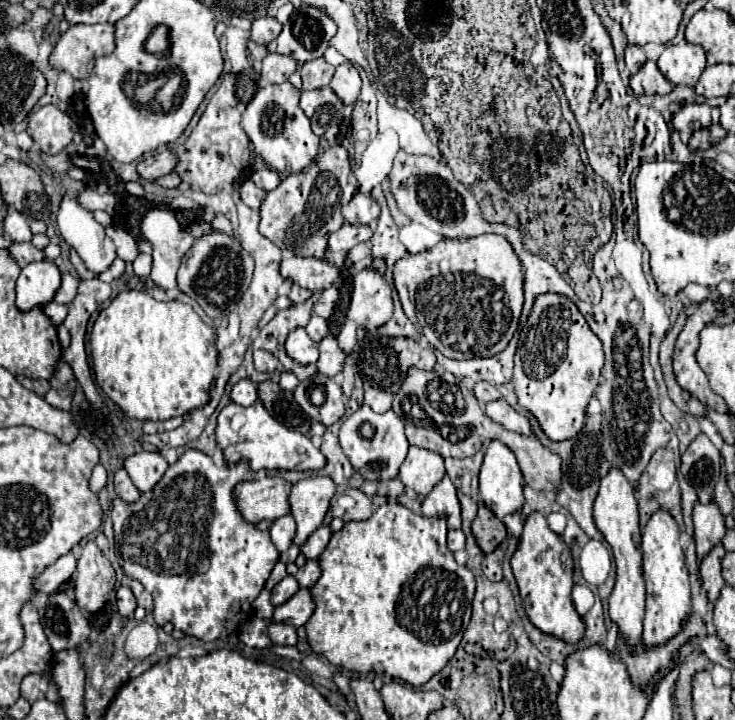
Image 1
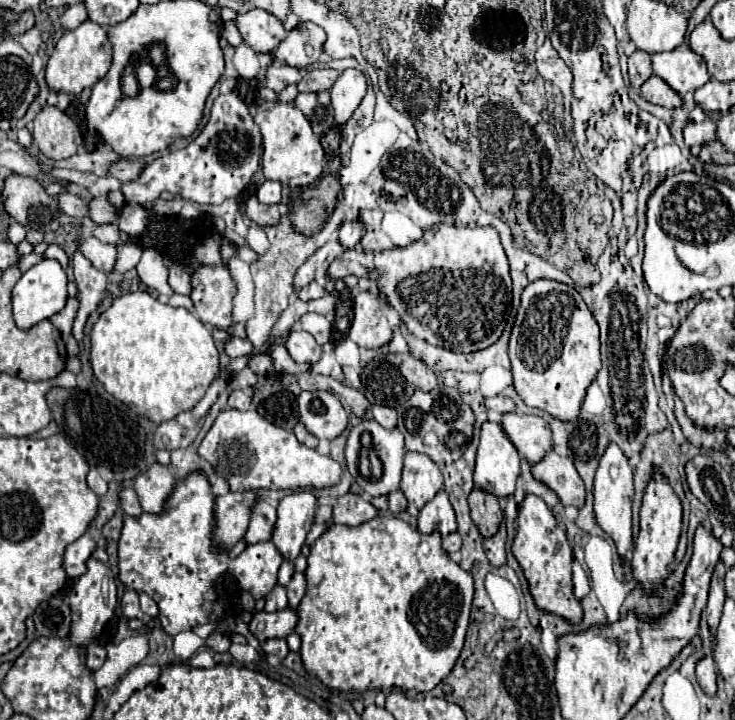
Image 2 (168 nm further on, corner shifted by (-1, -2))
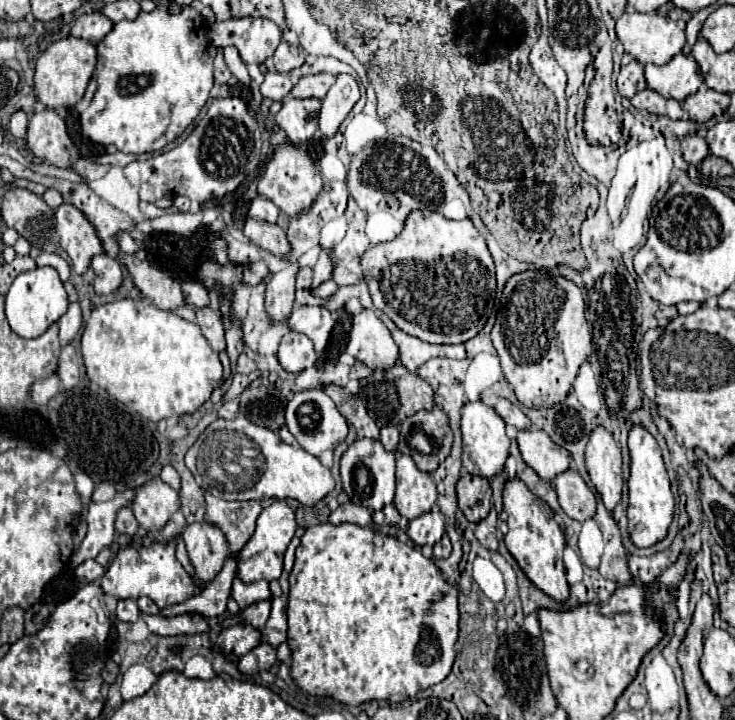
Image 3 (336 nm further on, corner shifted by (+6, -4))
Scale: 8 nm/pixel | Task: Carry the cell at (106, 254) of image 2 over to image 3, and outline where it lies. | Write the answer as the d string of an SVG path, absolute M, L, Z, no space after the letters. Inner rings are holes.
M96 255L92 259L92 271L96 275L92 283L96 295L112 295L124 281L122 265L110 255Z

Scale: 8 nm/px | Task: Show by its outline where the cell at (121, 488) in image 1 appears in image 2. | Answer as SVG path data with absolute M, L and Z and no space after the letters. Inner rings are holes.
M133 487L121 489L119 501L121 501L121 507L123 507L123 511L125 511L127 515L137 517L139 513L143 513L143 509L141 509L141 505L139 505L139 499L137 499L137 493L135 493Z

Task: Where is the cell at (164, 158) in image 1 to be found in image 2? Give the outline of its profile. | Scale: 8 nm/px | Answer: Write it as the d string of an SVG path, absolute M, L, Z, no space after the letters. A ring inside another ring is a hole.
M123 159L123 161L111 165L111 173L113 173L121 183L129 183L129 181L135 181L135 179L141 175L143 167L145 167L145 163L141 163L141 161Z

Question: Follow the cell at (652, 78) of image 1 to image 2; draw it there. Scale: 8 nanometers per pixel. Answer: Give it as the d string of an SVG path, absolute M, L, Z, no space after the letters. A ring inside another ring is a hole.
M651 75L641 85L641 97L645 101L661 105L661 107L679 107L681 105L681 97L657 75Z

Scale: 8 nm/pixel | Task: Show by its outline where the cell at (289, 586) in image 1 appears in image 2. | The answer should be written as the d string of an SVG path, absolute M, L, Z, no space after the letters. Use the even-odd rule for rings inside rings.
M275 585L269 593L267 593L267 603L265 603L265 611L277 611L277 609L285 609L287 603L287 589L283 585Z

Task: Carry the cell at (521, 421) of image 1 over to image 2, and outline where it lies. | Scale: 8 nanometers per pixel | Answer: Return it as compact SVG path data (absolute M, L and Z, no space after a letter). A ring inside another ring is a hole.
M503 413L499 425L507 439L517 447L519 455L529 463L539 461L551 449L551 429L537 415Z

